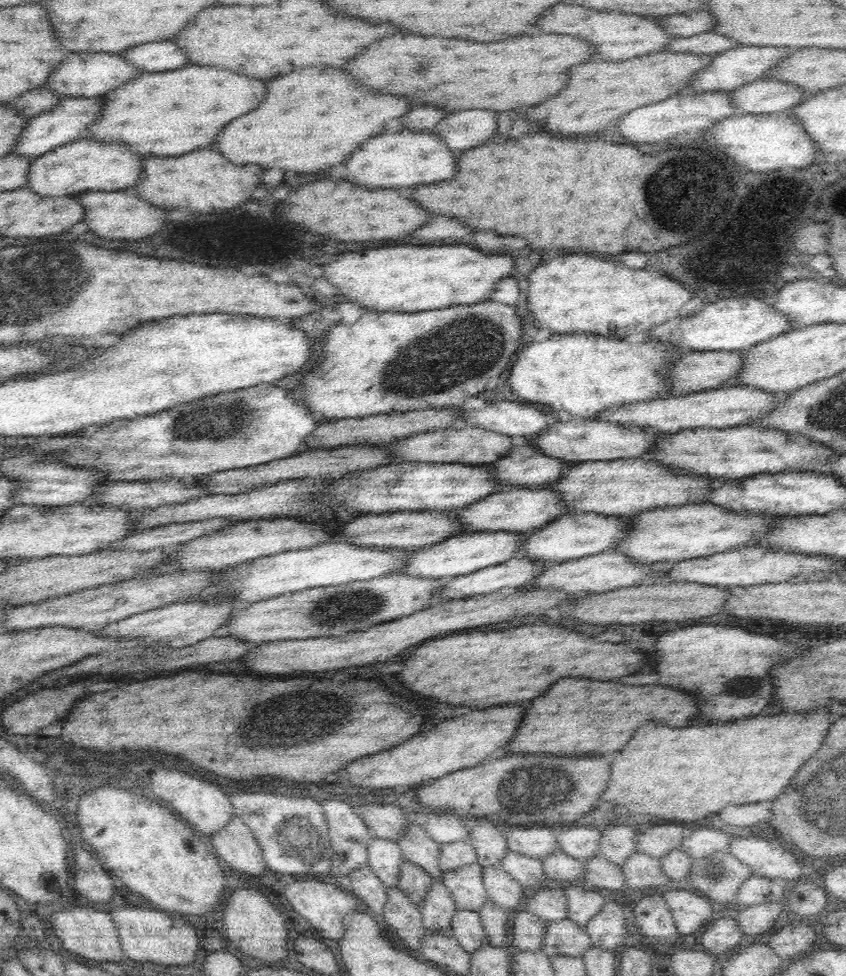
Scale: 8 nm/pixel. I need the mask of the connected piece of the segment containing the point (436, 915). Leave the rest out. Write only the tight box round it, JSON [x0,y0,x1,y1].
[419,879,456,936]

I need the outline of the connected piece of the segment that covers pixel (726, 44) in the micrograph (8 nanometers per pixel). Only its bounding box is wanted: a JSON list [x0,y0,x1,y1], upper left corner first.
[664,32,740,55]

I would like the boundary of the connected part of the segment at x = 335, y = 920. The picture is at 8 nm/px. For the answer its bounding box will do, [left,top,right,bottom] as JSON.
[286,878,363,940]

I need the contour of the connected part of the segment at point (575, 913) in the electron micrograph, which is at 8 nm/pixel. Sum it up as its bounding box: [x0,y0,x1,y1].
[563,884,605,927]

